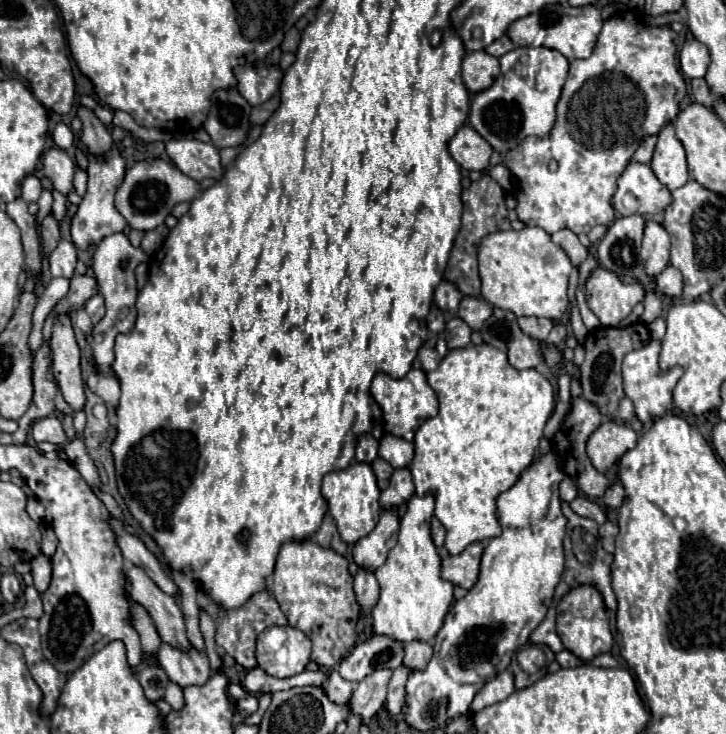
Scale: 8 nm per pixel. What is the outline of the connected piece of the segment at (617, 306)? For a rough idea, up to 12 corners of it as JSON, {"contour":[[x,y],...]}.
{"contour":[[603,267],[585,301],[603,327],[617,327],[645,297]]}

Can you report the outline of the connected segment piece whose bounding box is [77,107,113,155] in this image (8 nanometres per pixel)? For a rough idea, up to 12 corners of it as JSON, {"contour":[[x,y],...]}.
{"contour":[[79,107],[81,139],[101,155],[113,147],[107,127],[91,109]]}

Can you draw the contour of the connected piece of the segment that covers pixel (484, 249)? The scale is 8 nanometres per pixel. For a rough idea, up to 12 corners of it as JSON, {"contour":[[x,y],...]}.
{"contour":[[541,227],[479,245],[481,297],[559,319],[573,265]]}

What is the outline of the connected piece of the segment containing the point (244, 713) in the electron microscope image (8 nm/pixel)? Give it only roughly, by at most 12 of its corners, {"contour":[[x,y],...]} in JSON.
{"contour":[[255,695],[235,701],[241,717],[257,711]]}

